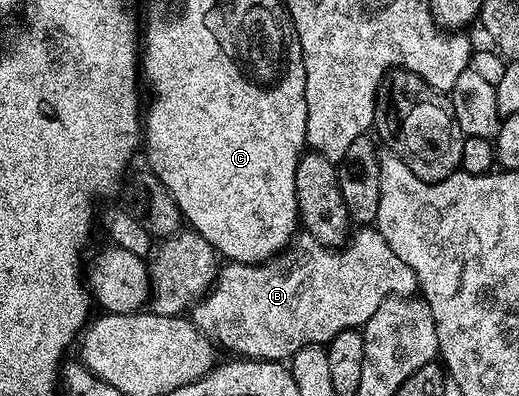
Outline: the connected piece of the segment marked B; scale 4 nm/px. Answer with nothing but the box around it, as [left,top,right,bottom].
[190,226,418,362]

